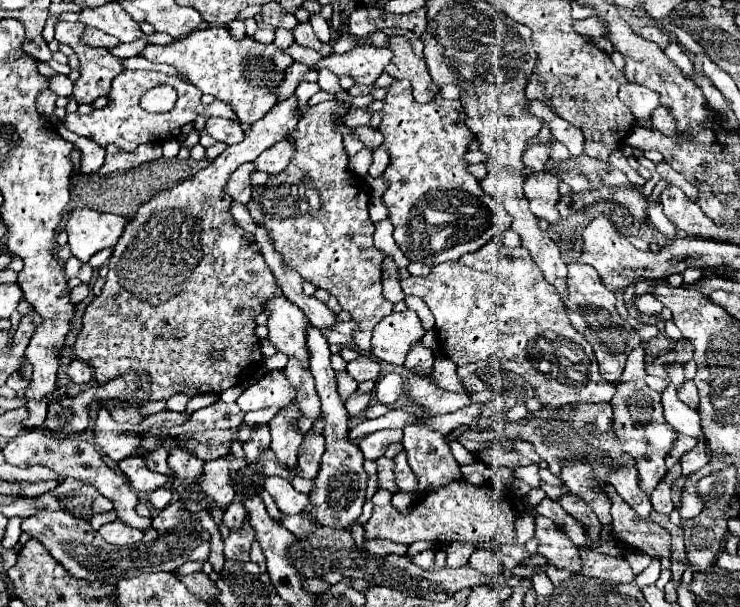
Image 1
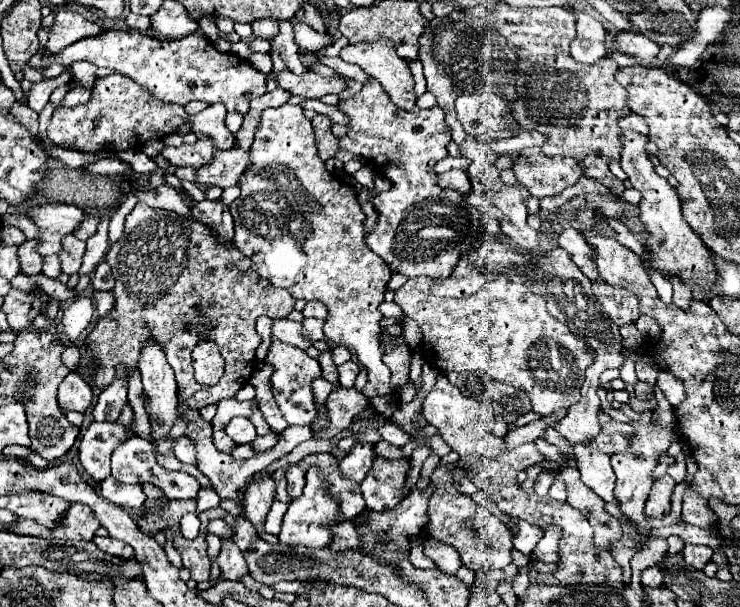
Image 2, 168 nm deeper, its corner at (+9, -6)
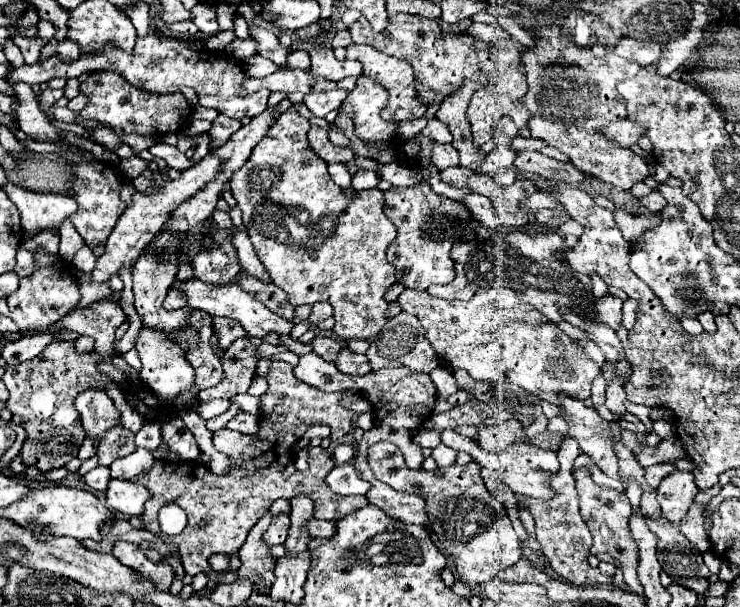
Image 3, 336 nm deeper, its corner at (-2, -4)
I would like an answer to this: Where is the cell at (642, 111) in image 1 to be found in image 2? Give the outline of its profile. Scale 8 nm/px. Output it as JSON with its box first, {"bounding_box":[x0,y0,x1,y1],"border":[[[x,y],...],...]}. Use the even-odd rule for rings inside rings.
{"bounding_box":[620,132,718,290],"border":[[[622,132],[624,148],[622,148],[620,166],[628,174],[632,186],[642,192],[640,220],[648,234],[648,238],[644,240],[646,264],[650,270],[658,270],[666,276],[676,276],[682,282],[704,288],[704,290],[712,290],[712,286],[718,280],[718,272],[716,272],[712,254],[706,248],[706,244],[700,240],[700,236],[696,232],[692,232],[692,228],[684,220],[678,192],[668,184],[668,180],[660,178],[654,172],[654,166],[646,156],[646,148],[644,148],[646,142],[648,142],[648,138],[644,134]]]}

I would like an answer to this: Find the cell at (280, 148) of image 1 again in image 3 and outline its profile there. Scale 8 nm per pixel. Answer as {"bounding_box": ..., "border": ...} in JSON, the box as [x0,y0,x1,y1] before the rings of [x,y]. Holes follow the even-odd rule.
{"bounding_box":[91,154,223,282],"border":[[[207,154],[201,162],[197,162],[189,170],[183,170],[181,178],[165,182],[163,186],[159,186],[159,190],[155,194],[141,196],[137,192],[133,196],[133,204],[121,214],[117,226],[113,228],[111,238],[107,240],[107,250],[97,260],[97,266],[95,266],[93,274],[91,274],[91,280],[93,282],[105,282],[105,280],[109,280],[111,274],[117,274],[121,266],[133,266],[135,260],[141,256],[141,252],[149,246],[151,238],[155,238],[155,234],[167,222],[167,218],[171,216],[171,212],[175,212],[179,204],[183,204],[189,198],[193,198],[193,194],[197,194],[199,190],[203,190],[203,186],[207,186],[207,182],[211,182],[217,176],[217,172],[221,170],[221,164],[223,164],[223,160],[217,154]]]}

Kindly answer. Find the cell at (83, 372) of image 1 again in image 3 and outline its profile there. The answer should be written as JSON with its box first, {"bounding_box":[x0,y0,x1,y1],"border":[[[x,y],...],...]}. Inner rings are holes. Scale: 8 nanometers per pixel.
{"bounding_box":[75,388,119,440],"border":[[[87,388],[77,394],[75,410],[81,416],[83,428],[93,440],[101,440],[109,428],[113,428],[119,420],[119,412],[113,406],[113,400],[105,390]]]}

